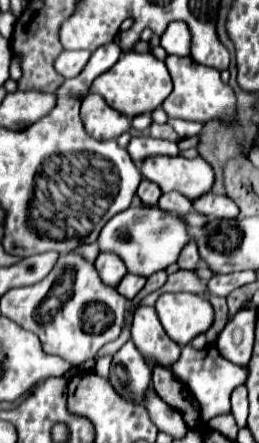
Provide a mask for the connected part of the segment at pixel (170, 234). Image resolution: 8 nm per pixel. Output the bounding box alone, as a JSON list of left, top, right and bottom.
[98,206,188,276]

